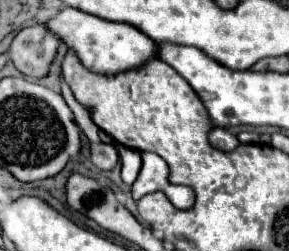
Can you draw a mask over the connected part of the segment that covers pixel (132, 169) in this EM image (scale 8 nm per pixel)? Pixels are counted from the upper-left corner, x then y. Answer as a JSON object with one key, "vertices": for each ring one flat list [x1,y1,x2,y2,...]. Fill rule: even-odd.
{"vertices":[[116,144,118,148,118,156,120,156,120,164,122,164,122,180,132,186,134,180,138,178,138,172,140,172,140,166,142,166,142,158,140,158,140,152,138,150,132,150,132,148,126,148,122,144]]}

